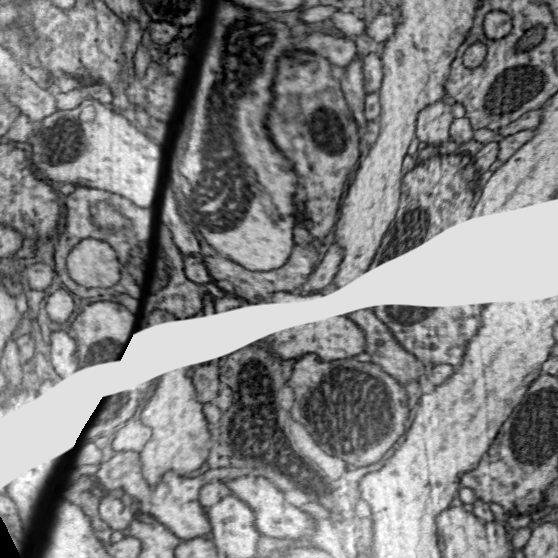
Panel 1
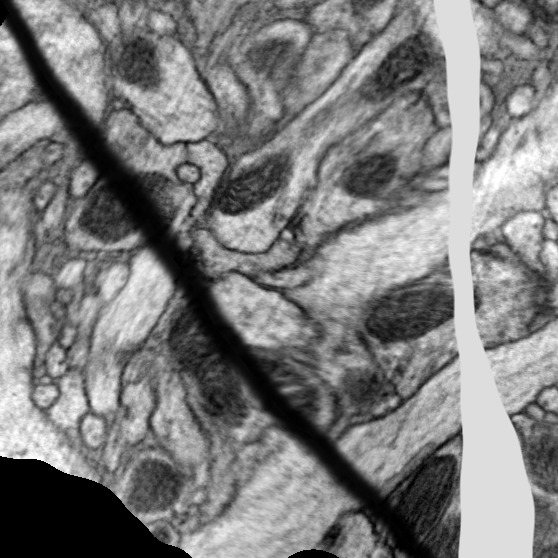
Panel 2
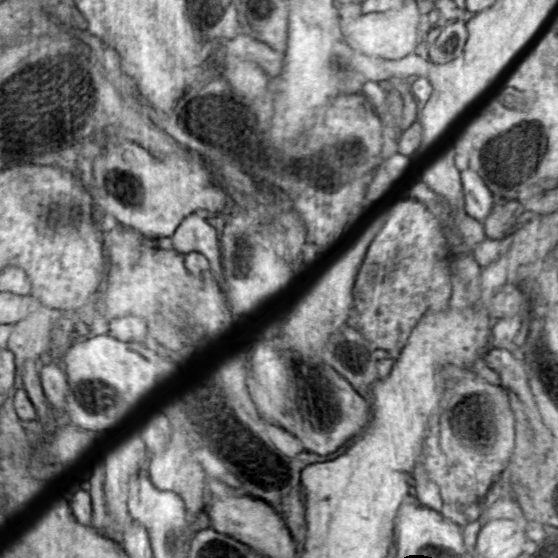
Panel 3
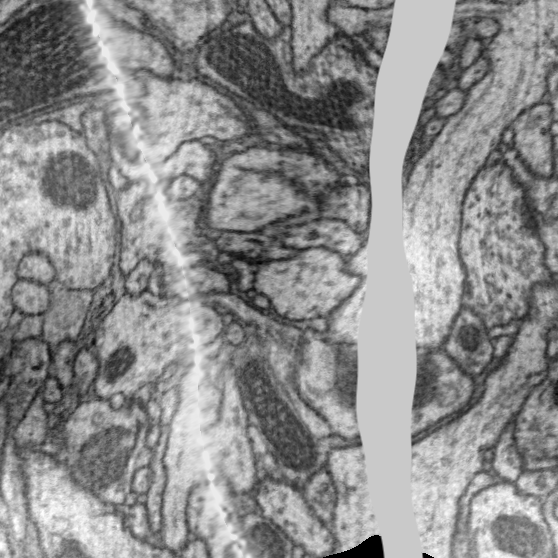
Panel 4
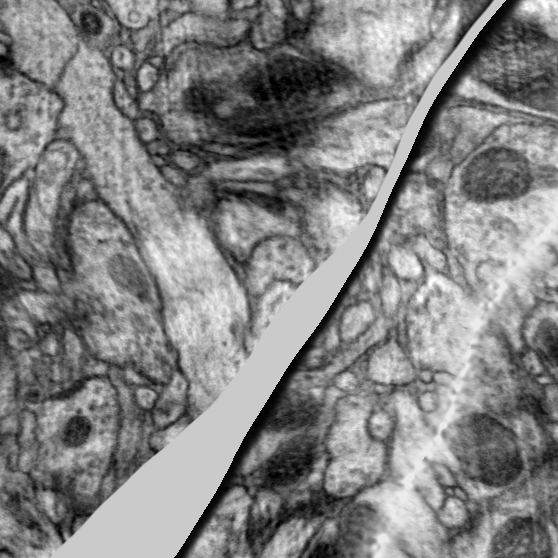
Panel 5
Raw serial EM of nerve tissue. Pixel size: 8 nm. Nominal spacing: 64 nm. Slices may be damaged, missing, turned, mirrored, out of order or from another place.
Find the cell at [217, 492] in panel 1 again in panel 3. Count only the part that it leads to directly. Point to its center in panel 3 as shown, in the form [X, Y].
[159, 428]

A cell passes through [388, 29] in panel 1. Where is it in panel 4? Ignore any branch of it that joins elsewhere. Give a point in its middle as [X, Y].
[487, 28]

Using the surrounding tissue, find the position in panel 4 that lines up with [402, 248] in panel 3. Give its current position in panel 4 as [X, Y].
[490, 210]

